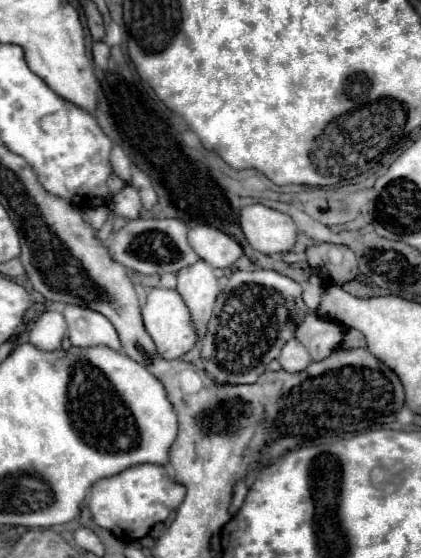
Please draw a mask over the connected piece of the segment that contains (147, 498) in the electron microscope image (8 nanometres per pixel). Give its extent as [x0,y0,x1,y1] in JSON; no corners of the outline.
[88,465,186,541]

